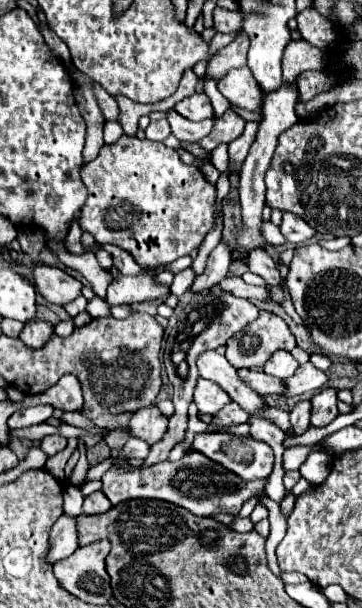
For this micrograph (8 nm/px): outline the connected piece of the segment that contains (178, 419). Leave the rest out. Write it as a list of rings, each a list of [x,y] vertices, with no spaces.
[[[212,287],[206,293],[194,295],[192,301],[188,303],[188,307],[180,313],[180,321],[178,325],[170,331],[168,339],[166,339],[166,347],[164,347],[164,367],[166,373],[170,377],[170,383],[174,387],[174,407],[176,413],[168,419],[168,431],[166,435],[152,445],[152,451],[148,453],[144,465],[154,465],[160,463],[164,459],[168,459],[172,447],[184,437],[186,433],[186,421],[188,421],[188,403],[192,401],[192,391],[196,387],[196,379],[198,379],[198,369],[196,369],[196,357],[208,349],[216,349],[220,345],[224,345],[234,333],[242,331],[242,327],[250,325],[254,319],[258,319],[260,309],[248,301],[248,299],[238,299],[226,291],[222,291],[220,287]]]

